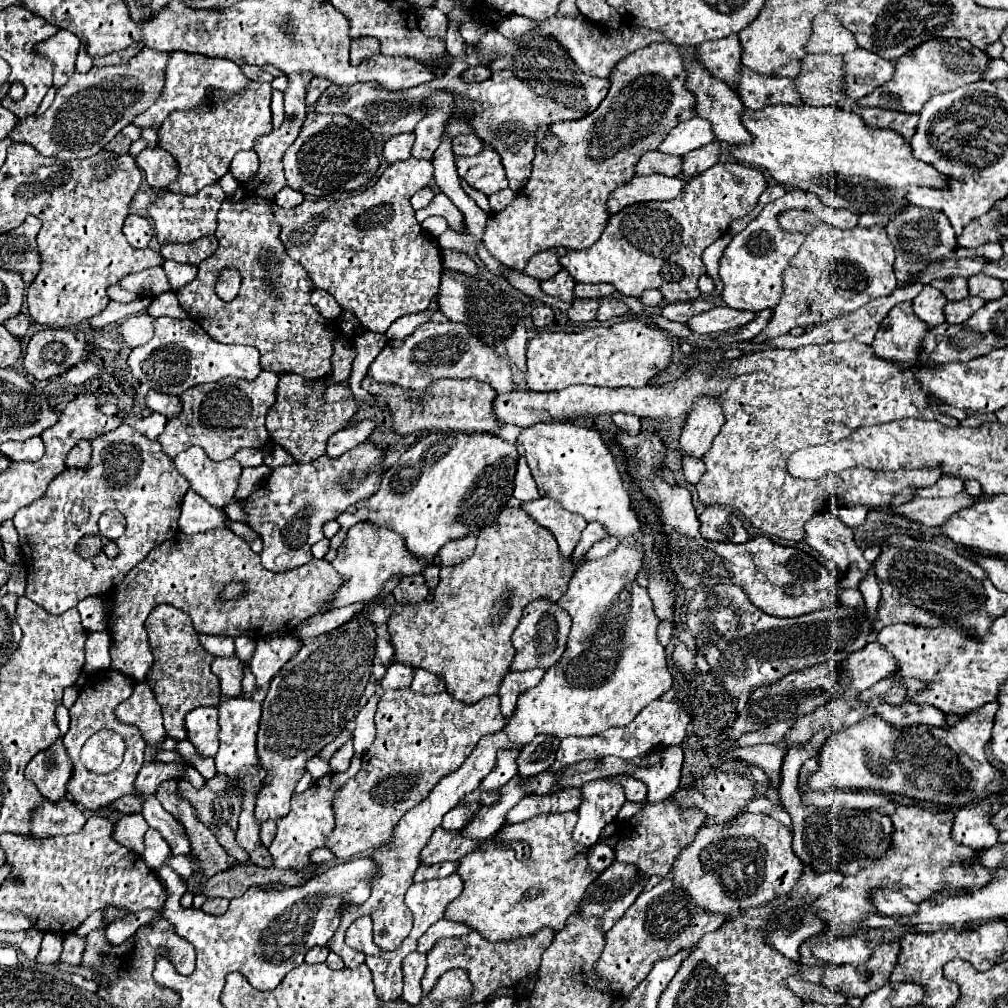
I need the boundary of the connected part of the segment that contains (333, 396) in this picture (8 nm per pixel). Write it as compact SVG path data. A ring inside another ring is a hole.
M348 381L326 387L326 391L324 391L326 403L336 403L336 401L342 401L342 399L352 399L352 389L350 389Z

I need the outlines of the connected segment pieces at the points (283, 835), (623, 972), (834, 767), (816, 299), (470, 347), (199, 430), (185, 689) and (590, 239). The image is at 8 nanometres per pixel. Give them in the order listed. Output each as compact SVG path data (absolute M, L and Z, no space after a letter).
M352 757L348 771L344 773L330 773L328 777L322 777L320 781L314 781L310 789L306 789L304 793L294 793L292 795L292 807L290 813L280 817L276 821L278 825L278 833L270 845L270 853L272 853L272 861L276 869L292 869L292 871L302 871L310 865L310 853L318 847L326 845L326 839L332 835L334 827L336 827L336 819L334 819L334 795L346 785L348 779L352 779L356 773L360 771L360 759Z
M664 879L654 889L642 891L628 913L604 935L604 949L594 963L594 971L602 981L610 983L614 993L628 997L640 981L648 977L656 961L668 959L678 951L696 945L704 933L716 931L722 923L724 917L700 911L684 891L674 887L670 879Z
M998 701L976 709L954 727L916 725L902 731L880 717L860 719L846 731L828 737L820 751L820 769L808 783L816 791L840 787L902 795L932 803L938 809L962 809L980 803L986 795L1000 793L1006 779L1004 773L986 761L984 750L991 738L996 711Z
M788 209L778 217L778 223L788 233L804 233L806 241L784 273L784 297L774 307L774 317L768 323L768 329L764 329L754 343L786 335L792 327L826 323L838 315L860 309L872 299L894 293L894 249L882 225L840 229L824 223L806 209Z
M424 323L406 339L389 340L372 361L368 377L378 383L394 383L402 389L424 391L438 379L478 379L490 383L498 393L514 389L508 363L478 337L470 335L460 323Z
M262 371L254 381L224 377L216 383L190 387L180 395L182 413L168 421L158 443L168 457L176 457L176 453L198 445L212 461L230 459L240 447L262 449L270 441L264 419L268 409L276 403L276 387L278 373L274 371Z
M158 605L146 619L146 631L150 637L154 665L148 673L148 681L156 693L156 699L162 707L164 727L168 737L178 741L188 737L184 727L186 715L200 707L200 705L220 705L220 679L212 673L212 661L216 659L210 655L198 639L198 633L190 621L190 617L172 605Z
M672 41L650 43L630 55L626 55L618 65L614 65L610 73L612 87L600 107L592 111L584 119L552 123L552 133L556 133L564 141L562 153L554 153L552 157L544 153L536 153L532 163L532 175L526 187L516 195L516 199L502 209L500 213L490 215L488 227L484 231L484 245L488 253L498 259L502 265L522 271L528 259L540 251L554 247L568 249L588 249L594 245L604 233L610 213L608 213L608 197L610 193L628 183L636 175L638 159L658 149L660 141L682 121L696 117L696 97L684 83L686 69L680 47Z

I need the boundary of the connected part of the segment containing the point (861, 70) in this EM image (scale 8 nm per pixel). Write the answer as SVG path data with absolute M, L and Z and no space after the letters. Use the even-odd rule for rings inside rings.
M856 49L842 57L846 61L844 93L852 101L862 99L864 95L872 93L876 87L888 83L896 73L892 61L880 59L876 53L868 53L864 49Z

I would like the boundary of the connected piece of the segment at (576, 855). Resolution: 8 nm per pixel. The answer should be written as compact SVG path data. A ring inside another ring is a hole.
M568 811L562 815L538 815L524 823L504 825L494 839L482 839L480 847L474 853L468 853L460 859L458 875L464 877L464 891L456 901L452 901L446 909L446 919L466 923L474 927L484 937L494 935L494 941L508 941L518 939L536 933L540 927L552 927L554 931L564 929L566 919L576 911L576 905L580 903L586 887L598 877L598 873L588 873L588 861L586 861L586 849L584 845L576 845L572 841L572 829L578 821L576 811ZM512 841L524 841L530 845L530 857L526 861L518 861L514 851L510 849Z

